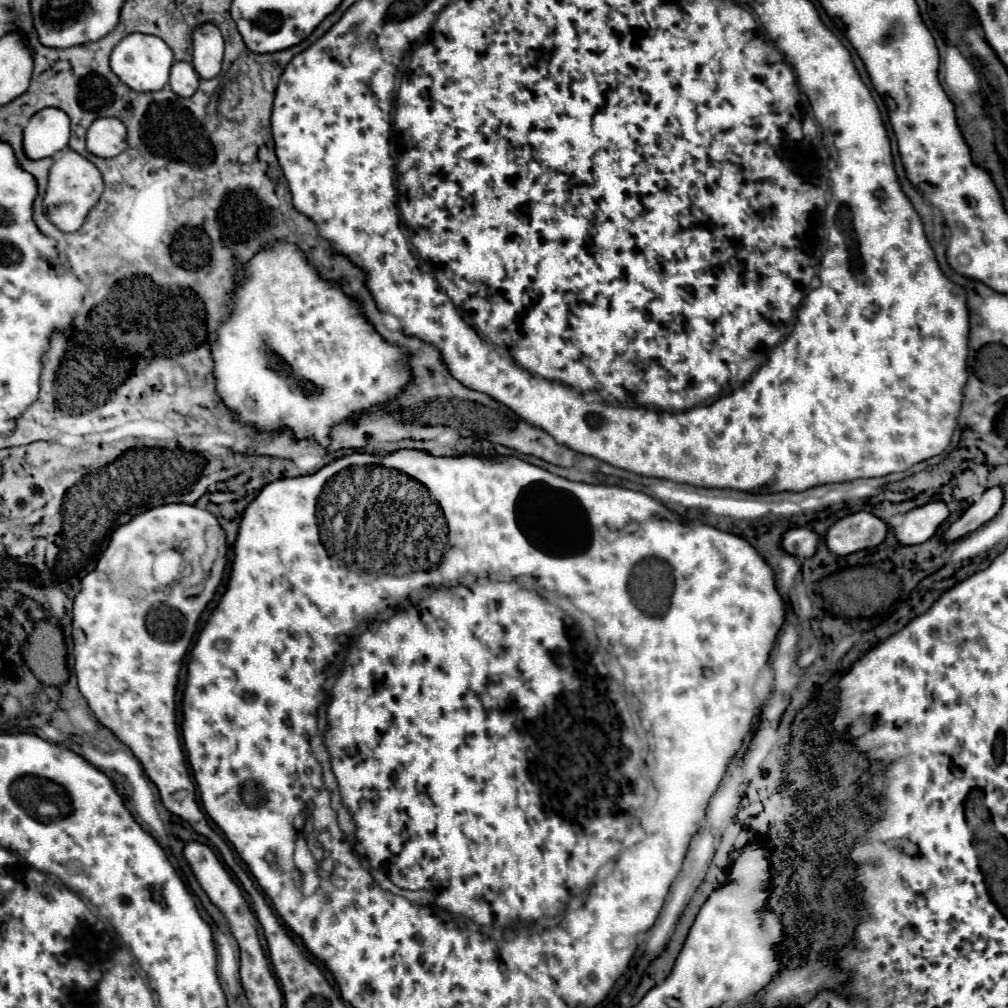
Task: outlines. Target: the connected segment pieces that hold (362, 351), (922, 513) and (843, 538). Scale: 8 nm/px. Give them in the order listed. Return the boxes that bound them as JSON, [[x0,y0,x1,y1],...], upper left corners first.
[[211,242,409,446],[895,500,949,546],[825,512,887,556]]

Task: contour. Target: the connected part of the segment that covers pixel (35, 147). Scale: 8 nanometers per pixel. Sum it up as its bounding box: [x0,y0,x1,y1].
[23,108,69,160]

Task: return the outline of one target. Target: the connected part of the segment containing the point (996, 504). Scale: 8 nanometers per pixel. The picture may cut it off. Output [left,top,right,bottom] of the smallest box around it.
[943,486,1003,540]

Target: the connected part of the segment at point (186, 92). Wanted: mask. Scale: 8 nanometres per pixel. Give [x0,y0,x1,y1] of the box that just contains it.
[169,62,199,98]

